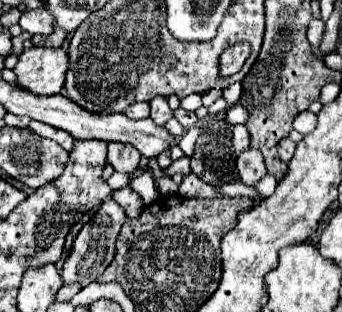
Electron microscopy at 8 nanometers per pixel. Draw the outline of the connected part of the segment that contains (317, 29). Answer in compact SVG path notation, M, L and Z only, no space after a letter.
M312 19L308 25L307 37L309 37L309 43L313 47L313 53L319 55L319 47L321 47L321 39L323 39L323 33L325 33L325 23L320 19Z

